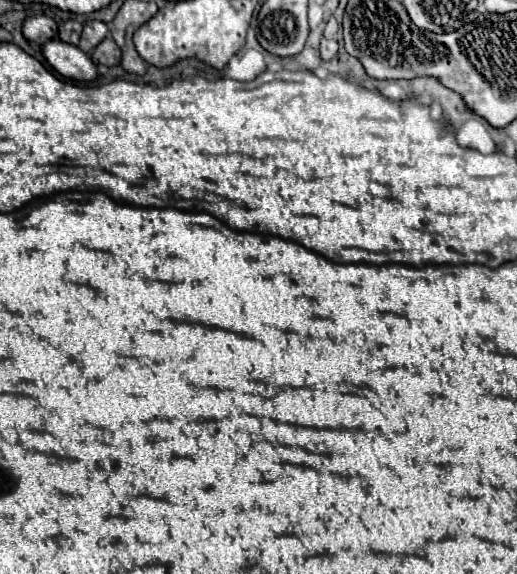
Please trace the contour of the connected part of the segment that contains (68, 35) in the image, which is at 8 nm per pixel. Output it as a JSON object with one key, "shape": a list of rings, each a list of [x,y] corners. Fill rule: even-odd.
{"shape":[[[66,20],[58,26],[58,36],[62,42],[68,42],[68,44],[78,44],[80,40],[80,32],[82,32],[82,24],[76,22],[76,20]]]}

